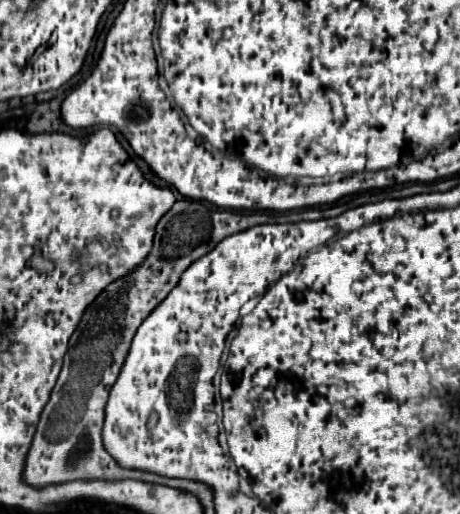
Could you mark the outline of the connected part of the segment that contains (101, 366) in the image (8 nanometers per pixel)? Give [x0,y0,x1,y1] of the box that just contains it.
[22,213,290,489]

